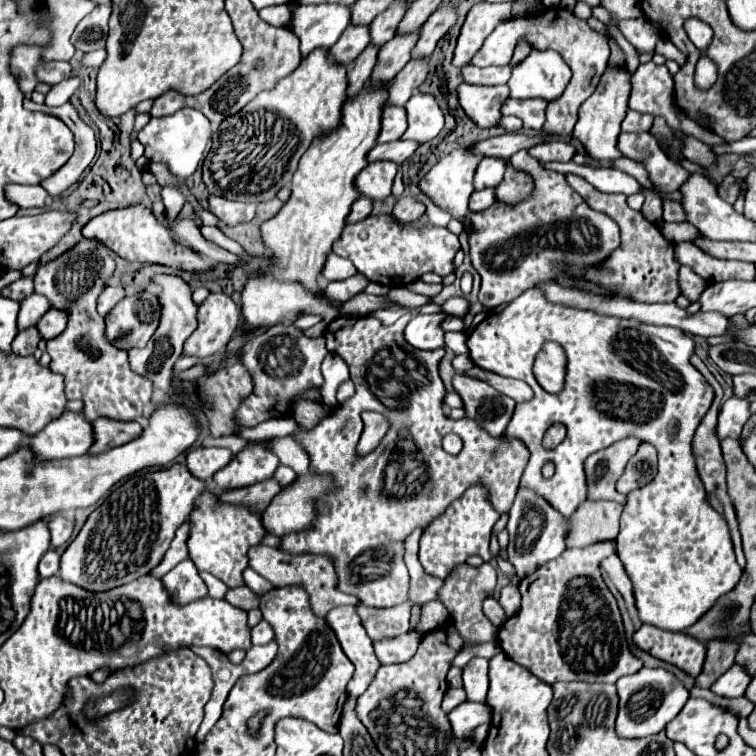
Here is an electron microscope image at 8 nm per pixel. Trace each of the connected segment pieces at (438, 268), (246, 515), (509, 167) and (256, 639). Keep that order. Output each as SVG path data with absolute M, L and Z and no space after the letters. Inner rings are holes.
M369 216L365 222L357 222L343 228L341 238L333 244L333 252L341 258L349 258L355 268L371 282L385 284L389 288L407 286L425 272L447 276L455 272L453 258L459 250L459 238L447 228L413 228L395 222L393 216Z
M207 490L191 512L191 536L187 540L189 556L195 564L199 564L199 572L207 570L219 580L223 580L229 588L243 586L243 568L247 568L247 548L259 544L263 538L261 516L239 506L227 506L221 500L215 502L211 492Z
M505 160L505 176L495 188L495 200L507 206L515 206L533 194L535 180L525 170L515 170L511 160Z
M261 620L261 622L251 630L251 640L253 640L253 645L265 645L267 642L271 642L273 640L273 630L271 630L271 626L269 626L265 620Z

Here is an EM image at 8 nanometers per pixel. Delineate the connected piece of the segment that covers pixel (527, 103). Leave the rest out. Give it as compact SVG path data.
M507 98L503 102L501 114L503 116L521 118L525 128L541 130L543 122L545 122L545 108L547 108L547 100L543 100L543 98L535 98L535 100L513 100L513 98Z

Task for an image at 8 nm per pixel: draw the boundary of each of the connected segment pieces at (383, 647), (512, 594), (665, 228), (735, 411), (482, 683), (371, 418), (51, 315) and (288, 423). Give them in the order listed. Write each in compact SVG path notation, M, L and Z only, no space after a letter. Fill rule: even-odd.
M408 632L397 638L387 638L381 642L375 642L375 656L381 662L381 666L385 664L397 664L397 662L405 662L409 660L421 642L421 634L418 632Z
M507 584L503 590L501 590L501 598L499 598L499 604L501 608L505 610L507 618L511 618L517 610L519 610L519 604L521 604L521 594L515 586Z
M661 222L659 230L661 230L661 234L663 234L669 242L673 242L673 244L677 244L677 242L681 242L681 240L691 240L691 242L693 242L693 238L701 236L699 230L697 230L695 226L691 226L689 222L673 222L673 224Z
M729 398L721 410L719 410L719 418L717 418L717 438L725 440L725 438L739 438L743 424L749 420L751 412L749 412L749 402L741 400L741 398Z
M475 656L465 668L463 668L463 684L467 692L467 700L483 702L483 696L487 694L487 658Z
M363 412L363 422L365 422L365 430L359 440L359 454L371 452L383 438L383 432L387 432L389 428L387 418L375 412Z
M47 310L37 324L37 330L43 340L51 340L59 336L65 330L65 326L67 326L67 314L63 314L63 310Z
M285 416L285 418L273 418L265 421L253 428L242 427L238 430L237 435L248 440L256 441L292 435L296 428L297 423L294 418Z

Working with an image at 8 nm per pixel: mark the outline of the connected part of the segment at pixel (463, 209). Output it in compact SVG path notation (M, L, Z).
M459 148L459 150L453 150L451 154L443 156L427 174L425 178L419 182L419 188L421 192L435 204L439 206L441 210L445 210L447 214L451 214L451 218L459 220L465 228L467 234L473 232L473 224L469 220L469 196L473 192L473 174L475 174L475 166L479 164L481 158L473 158L473 154L469 154L467 150Z

